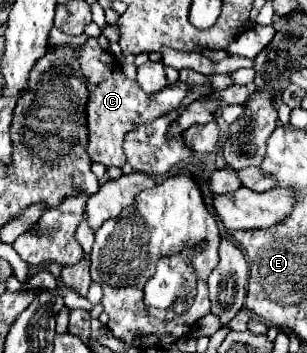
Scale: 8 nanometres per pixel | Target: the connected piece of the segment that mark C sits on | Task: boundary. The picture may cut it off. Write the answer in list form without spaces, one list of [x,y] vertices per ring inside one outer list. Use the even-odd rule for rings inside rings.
[[[88,39],[82,47],[76,47],[76,57],[80,61],[80,71],[88,83],[88,103],[86,103],[86,121],[88,121],[88,143],[86,151],[92,161],[98,161],[106,167],[116,165],[122,167],[126,163],[126,155],[122,151],[124,135],[142,123],[150,123],[152,119],[172,111],[184,95],[188,93],[188,85],[176,81],[168,85],[164,91],[156,95],[144,95],[138,83],[128,79],[122,69],[116,65],[118,59],[104,51],[96,39]]]

